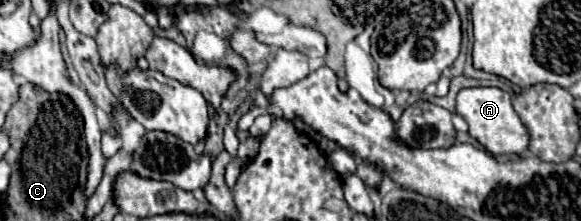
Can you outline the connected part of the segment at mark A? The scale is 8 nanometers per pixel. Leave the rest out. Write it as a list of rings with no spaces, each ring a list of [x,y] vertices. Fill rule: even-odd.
[[[467,87],[457,93],[457,113],[467,121],[469,135],[477,139],[491,155],[523,155],[529,145],[529,135],[511,105],[511,95],[499,87]]]

